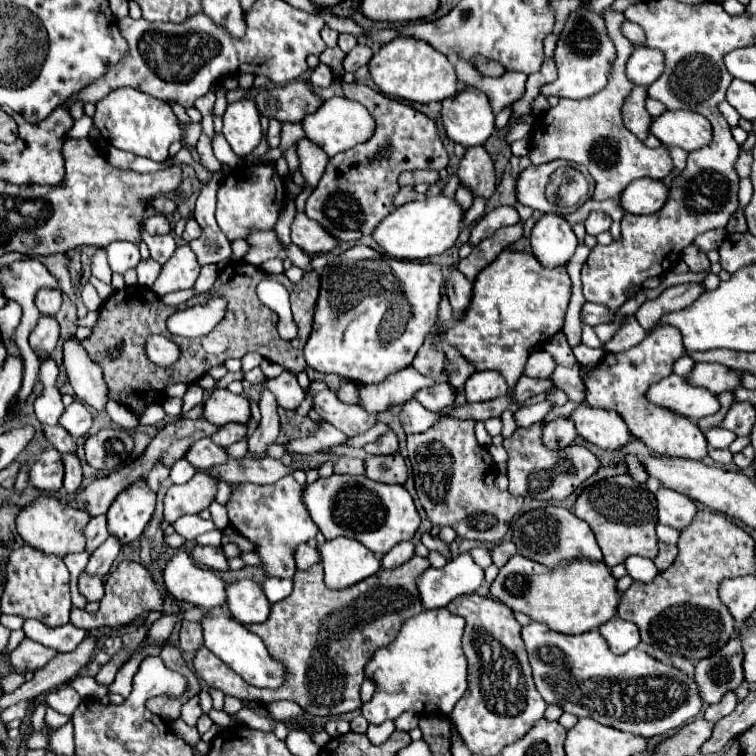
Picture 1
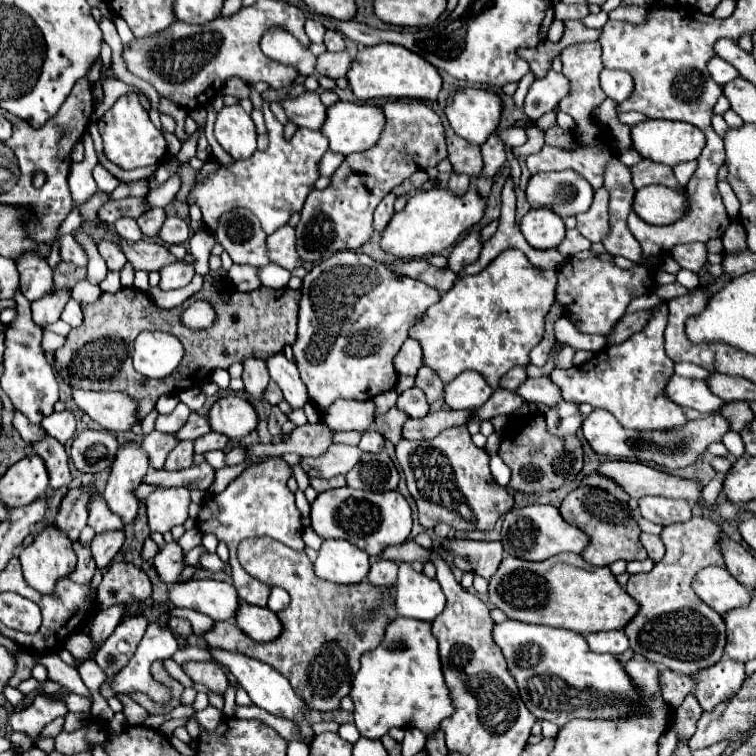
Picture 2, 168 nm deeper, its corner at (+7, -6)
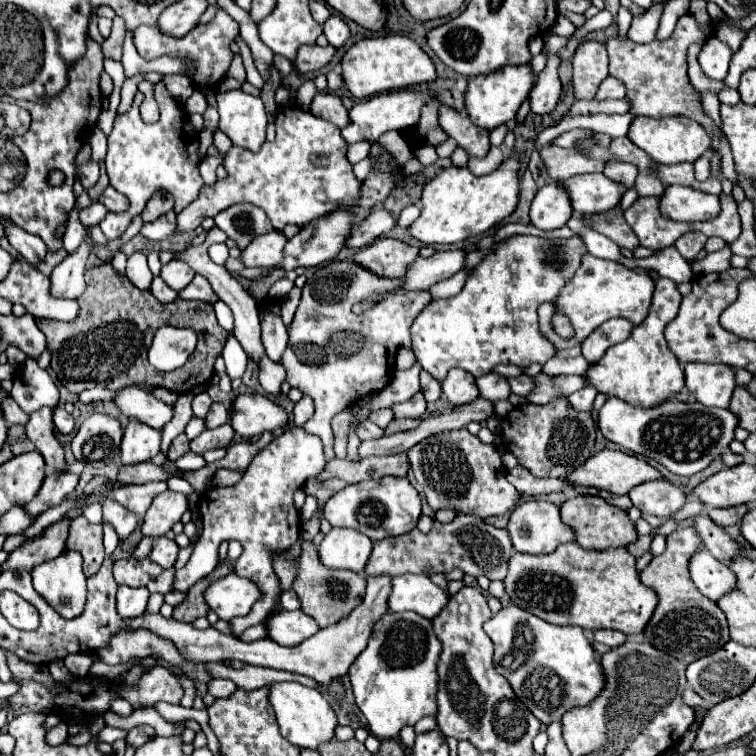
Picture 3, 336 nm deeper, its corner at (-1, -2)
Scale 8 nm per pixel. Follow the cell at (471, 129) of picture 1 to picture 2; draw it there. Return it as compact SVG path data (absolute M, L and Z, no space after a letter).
M458 89L446 105L446 117L456 135L482 145L500 123L502 99L490 89Z

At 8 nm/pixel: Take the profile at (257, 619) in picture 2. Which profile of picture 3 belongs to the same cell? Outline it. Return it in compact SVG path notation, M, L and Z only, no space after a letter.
M276 611L270 613L262 621L268 629L268 637L280 645L300 645L304 639L312 637L318 631L318 625L312 617L308 617L302 611Z

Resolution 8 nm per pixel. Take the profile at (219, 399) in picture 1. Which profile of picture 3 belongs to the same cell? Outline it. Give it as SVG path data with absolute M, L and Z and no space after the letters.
M238 395L232 401L230 425L244 439L252 439L264 431L276 431L286 423L286 411L264 395Z

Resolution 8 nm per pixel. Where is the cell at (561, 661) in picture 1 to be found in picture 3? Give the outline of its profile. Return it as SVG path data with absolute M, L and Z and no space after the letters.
M506 605L484 623L484 631L496 647L496 671L510 681L516 697L542 723L560 721L568 709L590 705L604 691L600 657L582 627L552 625L516 605Z

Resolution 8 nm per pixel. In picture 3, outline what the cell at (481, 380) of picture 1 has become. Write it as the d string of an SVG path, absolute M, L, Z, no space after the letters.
M450 369L450 373L442 381L442 393L452 405L464 405L480 397L480 391L476 389L476 379L462 369Z

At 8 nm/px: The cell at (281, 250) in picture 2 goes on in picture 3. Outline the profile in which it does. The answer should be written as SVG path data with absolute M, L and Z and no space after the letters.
M272 231L256 237L244 251L242 261L246 267L278 267L284 259L284 245L288 237L282 231Z

